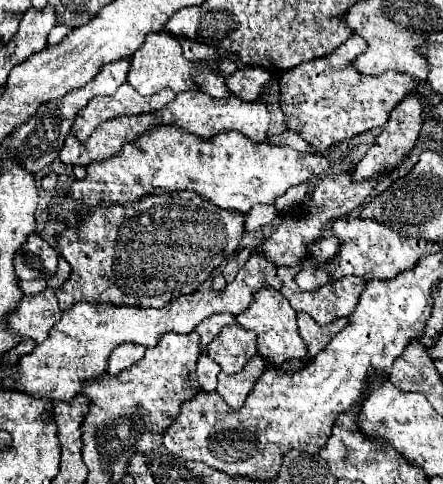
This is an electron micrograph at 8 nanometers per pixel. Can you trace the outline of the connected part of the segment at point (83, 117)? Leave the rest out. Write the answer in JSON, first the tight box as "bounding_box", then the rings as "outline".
{"bounding_box":[71,83,173,143],"outline":[[[123,83],[113,95],[99,95],[91,99],[83,109],[79,109],[79,113],[75,115],[75,123],[71,127],[71,135],[85,143],[85,139],[89,139],[89,135],[101,123],[115,119],[119,115],[141,115],[161,111],[173,97],[173,91],[159,91],[151,97],[143,97],[129,83]]]}

